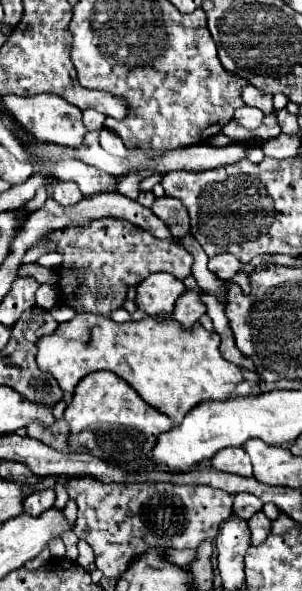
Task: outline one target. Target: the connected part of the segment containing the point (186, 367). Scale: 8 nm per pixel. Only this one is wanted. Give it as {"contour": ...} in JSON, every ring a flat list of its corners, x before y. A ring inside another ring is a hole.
{"contour":[[76,315,74,319,60,323,58,329,46,337,40,337,38,341,38,353,36,361,42,371,48,371,54,375,58,385,72,393,76,383,92,373,92,371,112,371,124,381,128,381,130,387,140,393,140,397,156,407,158,411,166,413,174,423,178,425,184,415,196,407,200,401,206,399,226,399,226,397,238,397,238,395,258,395,260,391,260,377,244,367,238,367,226,359,222,359,220,351,220,337,214,331,206,331,200,327,180,327,170,315,158,315,158,317,146,317,140,323,128,321,128,323,114,323,112,319,104,315]]}

